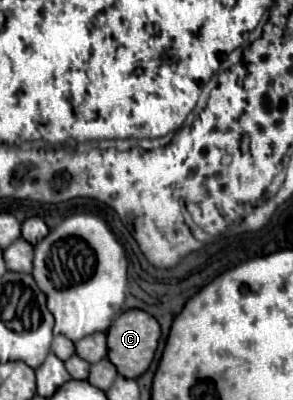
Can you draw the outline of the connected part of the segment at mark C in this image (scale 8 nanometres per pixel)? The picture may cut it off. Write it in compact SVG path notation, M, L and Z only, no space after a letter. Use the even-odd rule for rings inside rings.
M127 310L107 330L107 348L109 348L107 358L115 364L115 368L119 370L121 376L139 378L149 368L149 364L155 356L159 336L161 336L161 328L151 314L147 314L143 310Z

